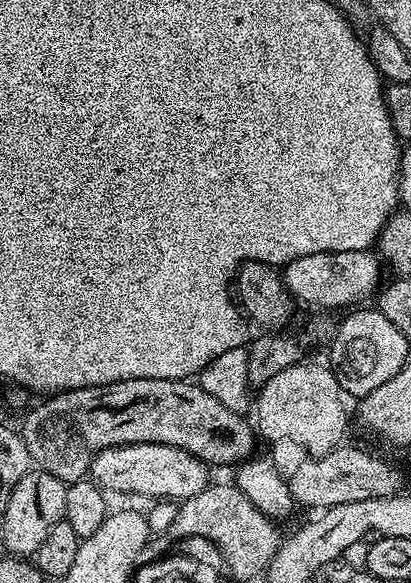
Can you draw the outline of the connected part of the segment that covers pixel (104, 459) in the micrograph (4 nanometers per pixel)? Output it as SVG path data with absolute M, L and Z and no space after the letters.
M141 442L139 445L112 446L94 456L90 476L105 491L128 492L151 498L183 502L199 495L210 484L209 465L178 446Z

